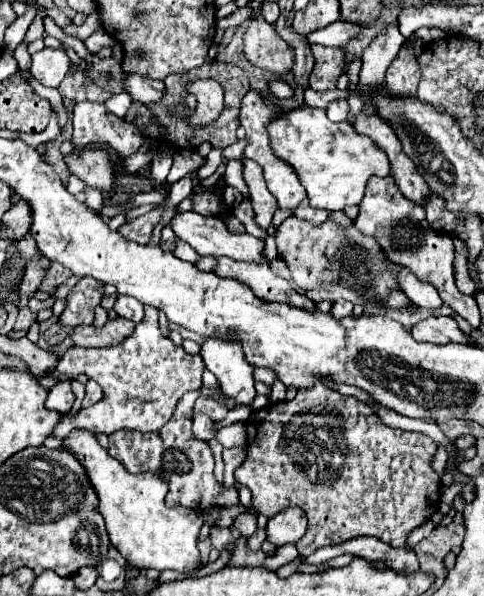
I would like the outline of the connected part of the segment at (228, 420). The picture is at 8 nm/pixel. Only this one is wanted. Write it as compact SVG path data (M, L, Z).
M236 405L233 409L230 409L226 418L213 425L213 429L219 429L225 426L229 426L237 421L247 421L251 417L252 409L246 405Z

